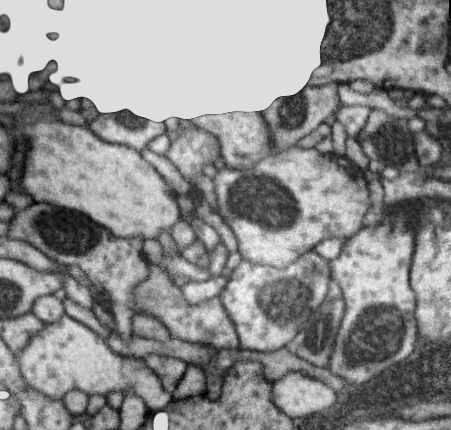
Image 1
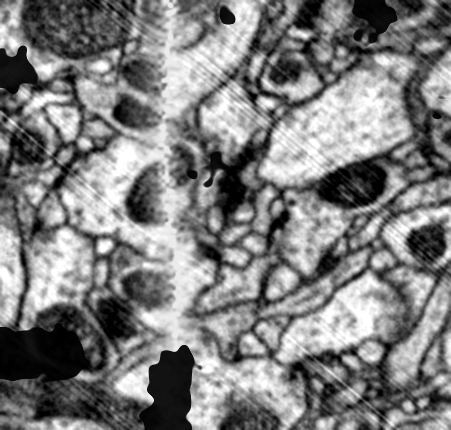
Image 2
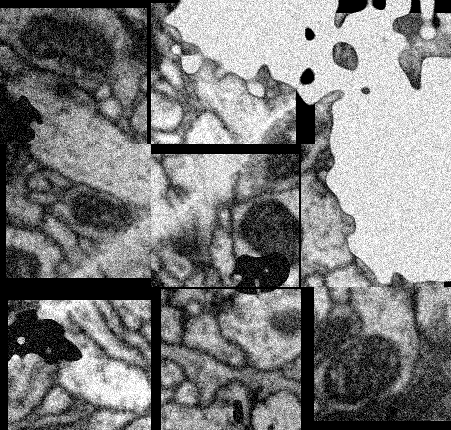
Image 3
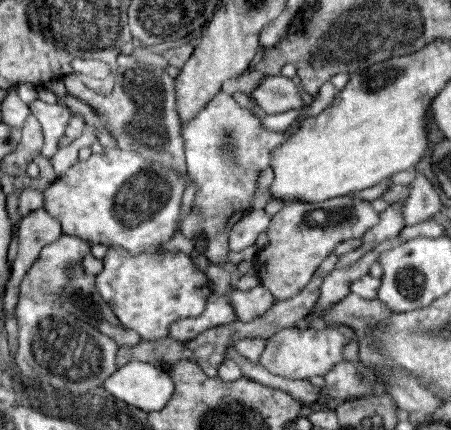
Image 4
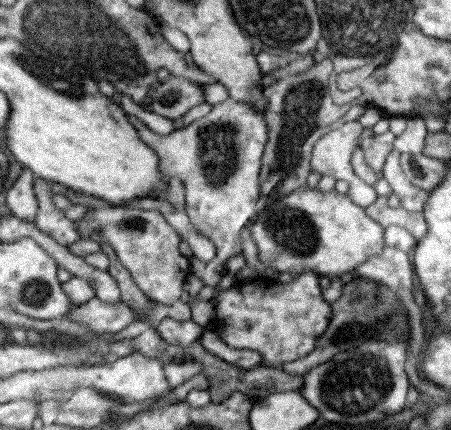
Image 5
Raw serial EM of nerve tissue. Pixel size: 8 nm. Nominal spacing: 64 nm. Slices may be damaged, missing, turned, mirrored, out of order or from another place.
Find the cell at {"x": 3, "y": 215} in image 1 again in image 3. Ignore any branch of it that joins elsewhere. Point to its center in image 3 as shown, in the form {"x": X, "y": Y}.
{"x": 36, "y": 182}

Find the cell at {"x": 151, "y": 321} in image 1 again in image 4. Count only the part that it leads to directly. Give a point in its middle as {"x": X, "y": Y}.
{"x": 248, "y": 305}

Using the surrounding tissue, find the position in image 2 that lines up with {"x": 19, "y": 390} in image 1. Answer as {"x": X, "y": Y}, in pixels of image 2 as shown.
{"x": 423, "y": 337}

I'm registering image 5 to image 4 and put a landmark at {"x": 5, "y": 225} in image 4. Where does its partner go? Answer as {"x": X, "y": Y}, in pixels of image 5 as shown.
{"x": 422, "y": 257}

